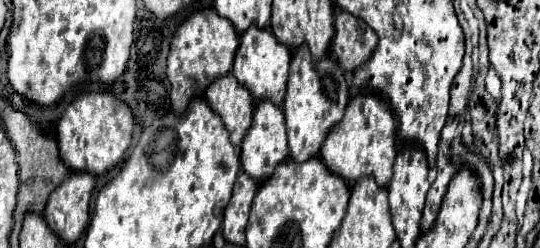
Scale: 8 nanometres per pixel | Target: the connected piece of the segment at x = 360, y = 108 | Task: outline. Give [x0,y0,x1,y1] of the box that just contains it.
[320,93,396,185]

